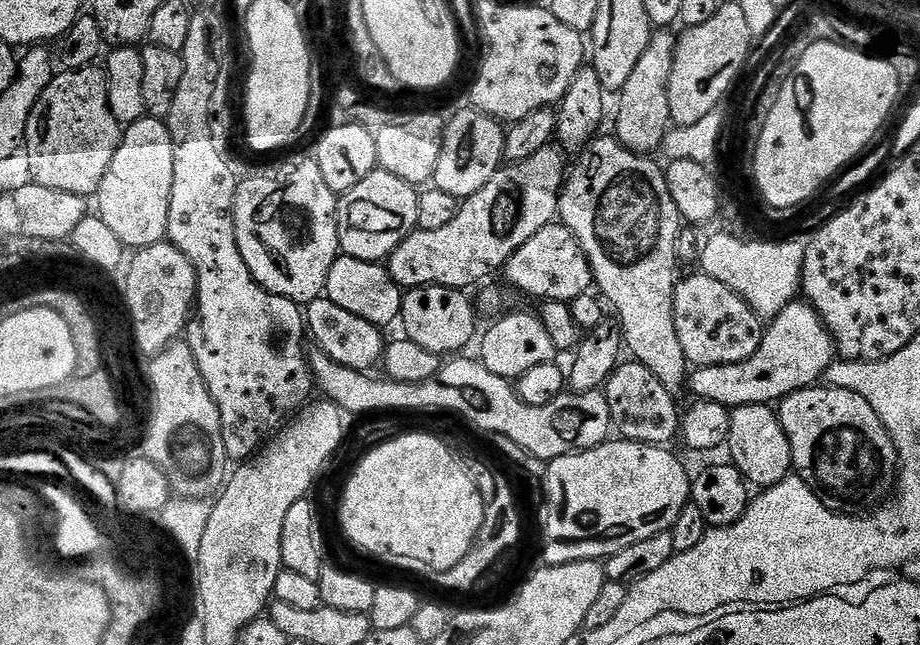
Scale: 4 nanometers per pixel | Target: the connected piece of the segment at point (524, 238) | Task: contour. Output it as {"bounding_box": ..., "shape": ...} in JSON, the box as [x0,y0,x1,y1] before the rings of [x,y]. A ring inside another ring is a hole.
{"bounding_box":[386,146,566,290],"shape":[[[549,146],[538,150],[526,158],[526,162],[517,164],[505,163],[478,190],[478,194],[468,197],[459,205],[458,211],[446,226],[439,230],[426,230],[420,228],[411,232],[401,244],[399,244],[387,258],[386,267],[390,278],[402,290],[410,288],[425,288],[426,286],[446,286],[447,288],[458,288],[461,290],[471,289],[471,284],[487,278],[491,272],[499,273],[508,259],[514,255],[538,230],[542,230],[548,224],[557,219],[560,210],[560,193],[564,191],[566,179],[566,168],[564,172],[565,153],[559,147]]]}

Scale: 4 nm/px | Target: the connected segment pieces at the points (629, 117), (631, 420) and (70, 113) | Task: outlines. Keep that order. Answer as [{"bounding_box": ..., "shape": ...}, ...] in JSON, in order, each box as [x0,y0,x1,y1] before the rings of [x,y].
[{"bounding_box":[615,30,677,154],"shape":[[[668,30],[653,31],[650,46],[638,58],[638,66],[622,86],[618,93],[620,105],[616,108],[615,139],[631,152],[641,154],[656,154],[661,151],[664,140],[667,138],[672,115],[670,114],[670,98],[668,97],[668,71],[672,69],[672,53],[676,51],[677,37]]]},{"bounding_box":[603,362,682,446],"shape":[[[635,362],[621,363],[608,380],[603,393],[608,399],[615,431],[623,439],[657,446],[671,445],[675,436],[677,439],[682,428],[682,408],[676,405],[674,393],[666,390],[666,386],[662,386],[662,382],[658,382],[658,378],[654,378],[646,366]]]},{"bounding_box":[24,66,122,198],"shape":[[[89,66],[61,73],[61,76],[60,73],[53,75],[30,114],[24,139],[28,172],[32,175],[29,177],[50,190],[62,190],[85,198],[95,197],[102,186],[102,178],[106,178],[106,170],[110,170],[110,162],[114,162],[114,154],[122,139],[122,125],[116,121],[108,105],[108,81],[99,67]]]}]

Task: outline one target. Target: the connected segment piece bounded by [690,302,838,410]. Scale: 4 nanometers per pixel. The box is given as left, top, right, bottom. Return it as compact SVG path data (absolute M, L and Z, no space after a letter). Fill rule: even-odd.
M793 302L785 306L778 315L771 317L767 325L762 342L756 353L748 360L740 364L711 364L705 368L697 367L690 376L690 392L696 400L709 400L718 402L726 409L741 408L751 404L775 405L775 400L783 396L791 397L798 390L811 388L817 383L816 380L827 373L828 367L837 359L838 353L832 336L827 328L820 323L820 316L807 302Z

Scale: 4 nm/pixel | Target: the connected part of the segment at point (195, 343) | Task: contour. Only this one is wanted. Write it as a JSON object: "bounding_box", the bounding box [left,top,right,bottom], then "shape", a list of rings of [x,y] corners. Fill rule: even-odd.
{"bounding_box":[167,125,314,462],"shape":[[[188,125],[168,129],[174,142],[174,186],[170,194],[167,239],[190,258],[196,271],[194,319],[186,329],[186,343],[218,406],[228,459],[243,462],[252,459],[269,437],[285,427],[309,403],[308,395],[314,392],[312,365],[306,352],[304,356],[306,316],[301,305],[266,291],[254,274],[250,274],[238,250],[232,217],[238,176],[232,173],[227,158],[220,153],[221,145],[216,140],[208,143],[208,136],[200,136],[200,132],[188,132]],[[276,336],[288,336],[288,340],[282,341],[279,348]]]}

